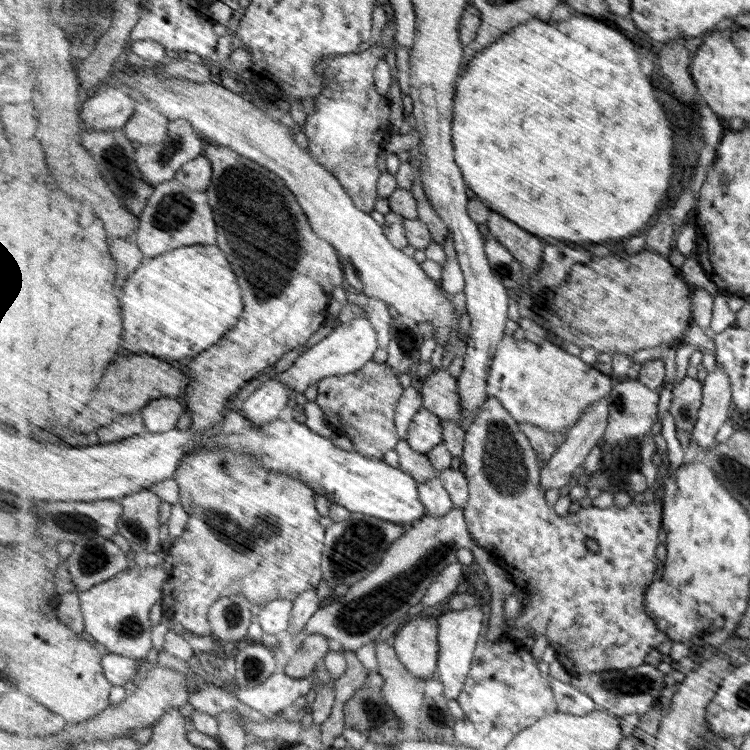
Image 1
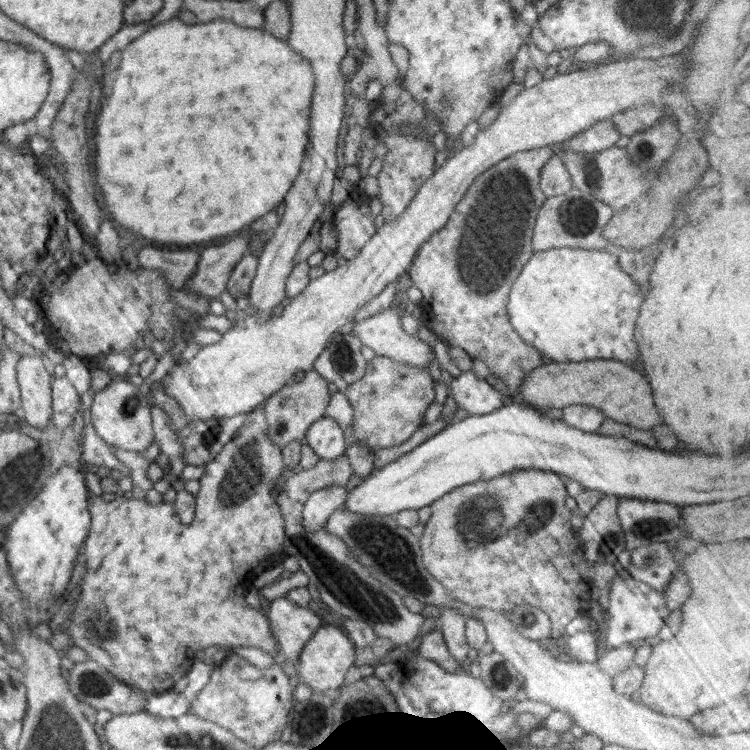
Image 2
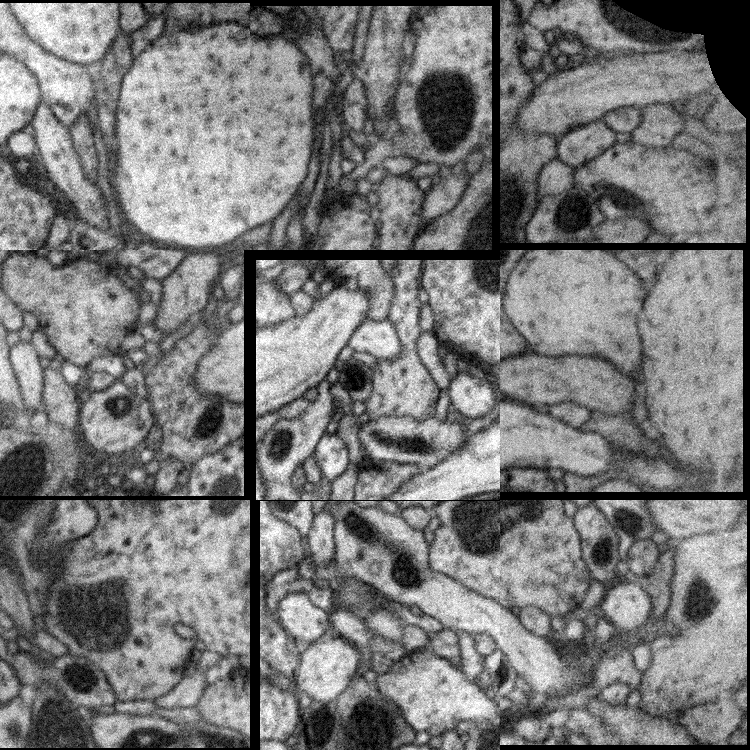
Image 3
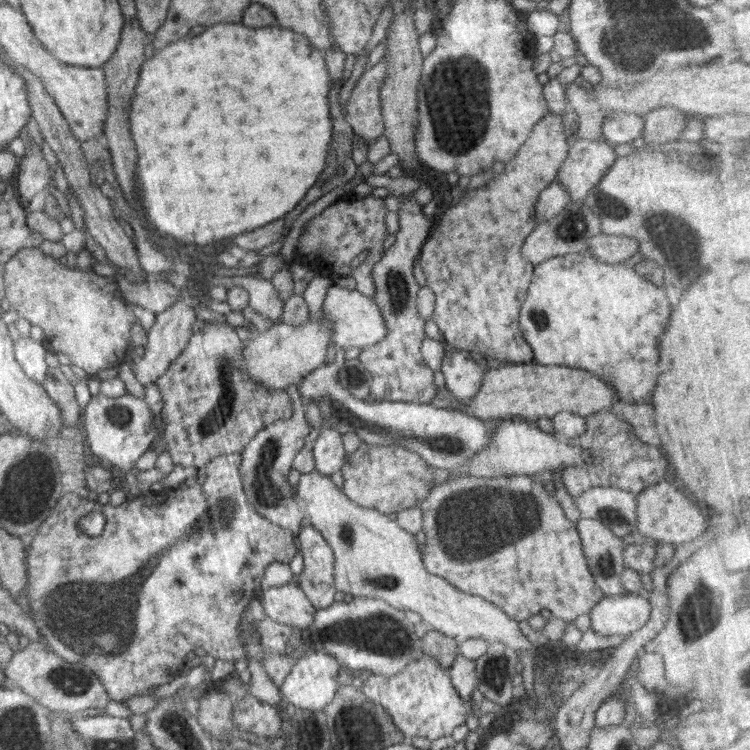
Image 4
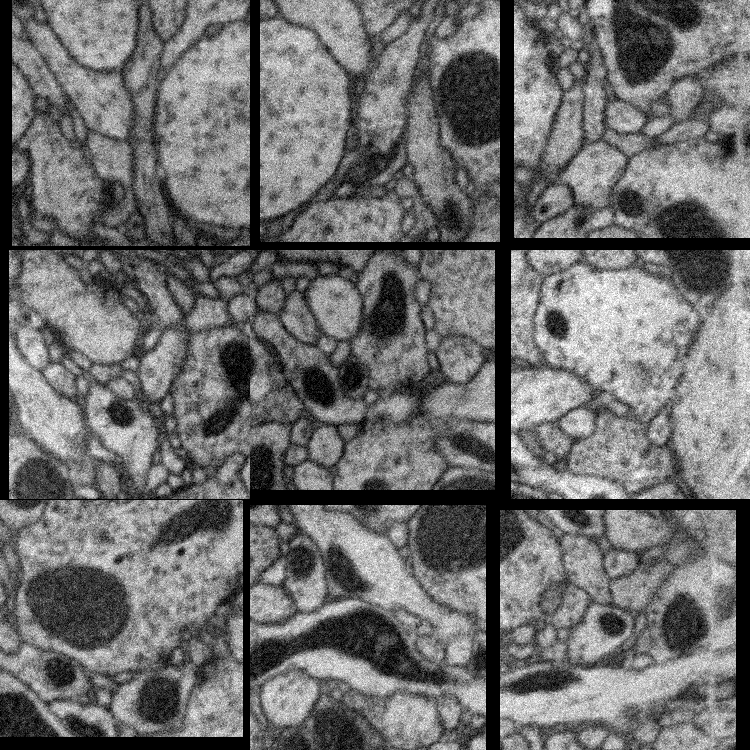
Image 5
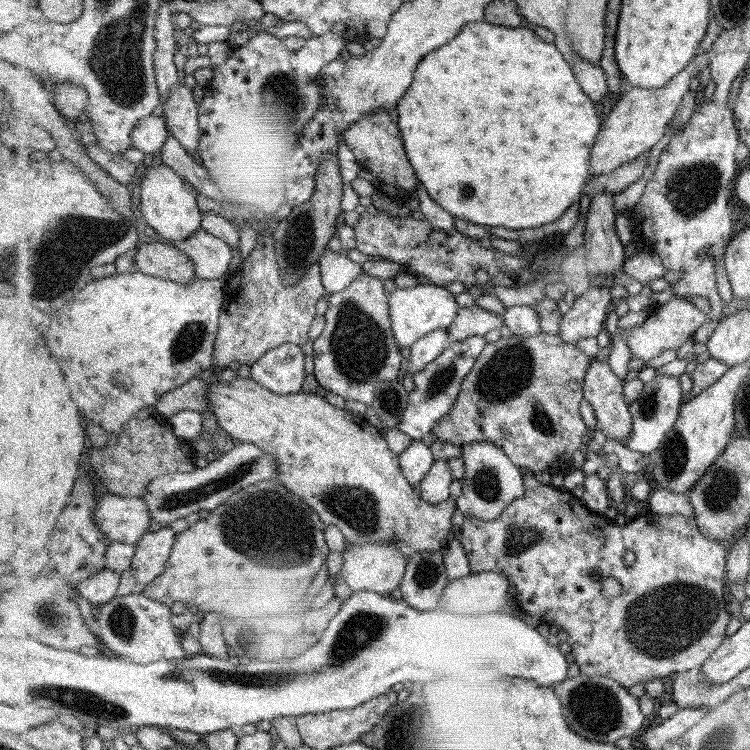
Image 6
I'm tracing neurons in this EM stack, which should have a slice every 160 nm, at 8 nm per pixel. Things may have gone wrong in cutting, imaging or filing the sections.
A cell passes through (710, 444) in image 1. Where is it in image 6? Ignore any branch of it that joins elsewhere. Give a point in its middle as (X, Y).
(730, 341)

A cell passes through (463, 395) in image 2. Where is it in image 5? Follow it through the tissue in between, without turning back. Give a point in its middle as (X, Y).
(460, 358)

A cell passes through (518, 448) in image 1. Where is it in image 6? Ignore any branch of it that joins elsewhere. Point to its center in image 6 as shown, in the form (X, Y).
(673, 612)

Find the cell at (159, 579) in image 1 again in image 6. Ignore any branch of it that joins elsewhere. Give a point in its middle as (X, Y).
(135, 629)

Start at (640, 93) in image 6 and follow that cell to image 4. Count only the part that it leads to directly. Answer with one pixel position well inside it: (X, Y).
(80, 94)

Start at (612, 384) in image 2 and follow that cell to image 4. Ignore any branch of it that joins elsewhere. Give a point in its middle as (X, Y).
(528, 392)

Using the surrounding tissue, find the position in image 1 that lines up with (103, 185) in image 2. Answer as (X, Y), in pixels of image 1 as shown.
(646, 185)

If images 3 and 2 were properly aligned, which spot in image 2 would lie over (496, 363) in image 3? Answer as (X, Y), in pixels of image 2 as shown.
(491, 353)

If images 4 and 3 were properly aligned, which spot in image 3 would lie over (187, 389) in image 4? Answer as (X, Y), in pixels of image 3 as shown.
(181, 384)

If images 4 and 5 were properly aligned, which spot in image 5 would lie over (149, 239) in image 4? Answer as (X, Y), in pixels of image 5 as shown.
(160, 234)

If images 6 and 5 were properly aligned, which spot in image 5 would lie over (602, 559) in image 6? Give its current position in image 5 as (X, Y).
(140, 546)

